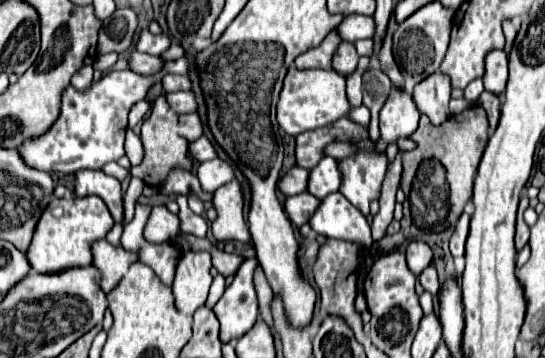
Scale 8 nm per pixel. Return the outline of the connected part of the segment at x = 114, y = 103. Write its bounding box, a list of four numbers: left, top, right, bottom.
[18,58,190,174]

